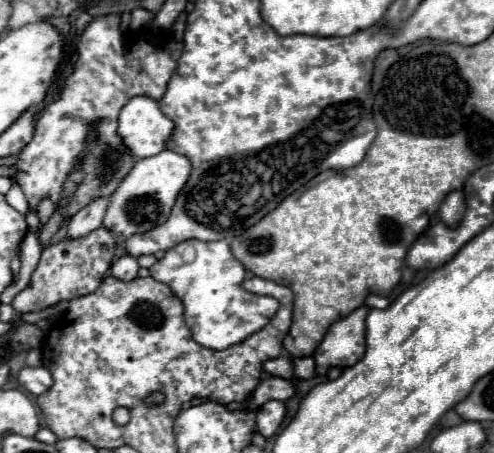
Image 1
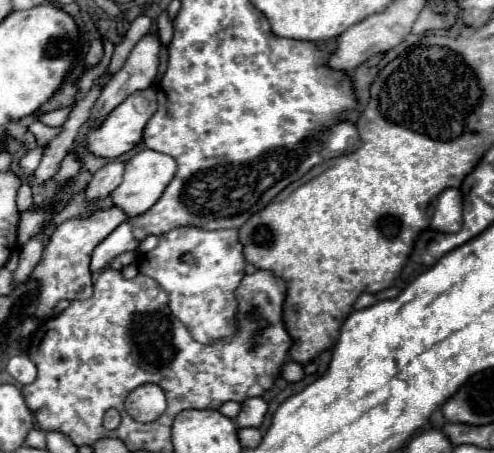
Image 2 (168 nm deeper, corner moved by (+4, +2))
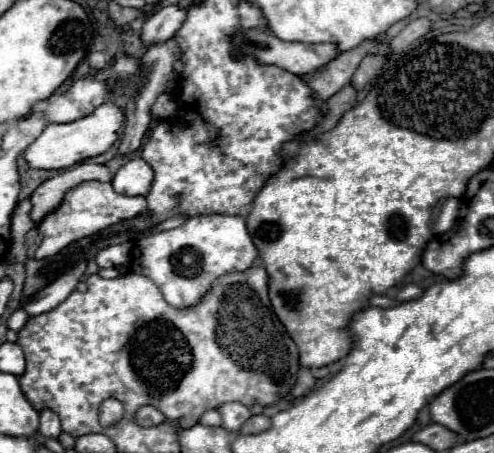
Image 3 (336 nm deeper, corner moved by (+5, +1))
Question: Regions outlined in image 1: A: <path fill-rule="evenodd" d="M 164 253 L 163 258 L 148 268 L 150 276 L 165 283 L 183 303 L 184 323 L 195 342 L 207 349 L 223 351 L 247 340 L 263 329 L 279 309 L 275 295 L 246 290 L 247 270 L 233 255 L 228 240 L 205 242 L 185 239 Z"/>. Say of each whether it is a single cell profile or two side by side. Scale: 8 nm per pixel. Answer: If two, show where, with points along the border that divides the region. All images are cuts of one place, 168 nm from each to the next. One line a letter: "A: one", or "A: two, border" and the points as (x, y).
A: one

